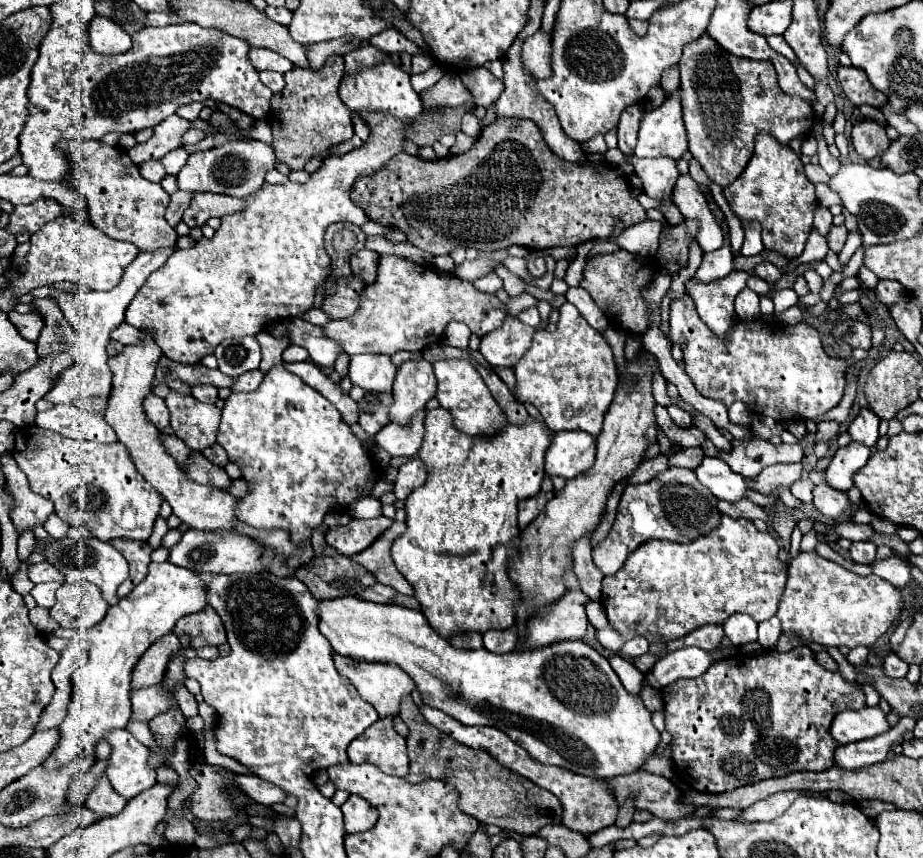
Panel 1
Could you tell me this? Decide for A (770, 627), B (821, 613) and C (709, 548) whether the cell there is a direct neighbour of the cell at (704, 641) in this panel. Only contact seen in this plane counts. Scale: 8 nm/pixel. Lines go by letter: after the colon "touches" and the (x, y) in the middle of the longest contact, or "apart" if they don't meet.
A: apart
B: apart
C: touches (693, 630)

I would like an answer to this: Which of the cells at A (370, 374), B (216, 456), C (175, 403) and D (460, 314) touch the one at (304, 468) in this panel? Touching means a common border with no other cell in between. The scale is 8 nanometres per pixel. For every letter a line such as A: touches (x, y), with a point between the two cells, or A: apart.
A: apart
B: touches (225, 450)
C: touches (218, 426)
D: apart

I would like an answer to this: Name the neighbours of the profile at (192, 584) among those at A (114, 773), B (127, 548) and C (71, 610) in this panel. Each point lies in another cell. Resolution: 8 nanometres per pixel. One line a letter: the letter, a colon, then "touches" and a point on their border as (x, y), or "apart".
A: touches (113, 729)
B: touches (137, 584)
C: touches (97, 623)

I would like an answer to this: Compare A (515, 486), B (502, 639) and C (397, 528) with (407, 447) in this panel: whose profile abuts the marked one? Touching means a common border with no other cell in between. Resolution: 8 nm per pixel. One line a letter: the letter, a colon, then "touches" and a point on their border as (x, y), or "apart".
A: touches (424, 431)
B: apart
C: apart

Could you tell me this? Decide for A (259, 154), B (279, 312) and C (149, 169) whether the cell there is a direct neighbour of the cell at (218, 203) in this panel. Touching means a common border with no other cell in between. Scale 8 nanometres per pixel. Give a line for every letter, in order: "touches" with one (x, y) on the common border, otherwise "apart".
A: touches (219, 194)
B: touches (236, 210)
C: apart

